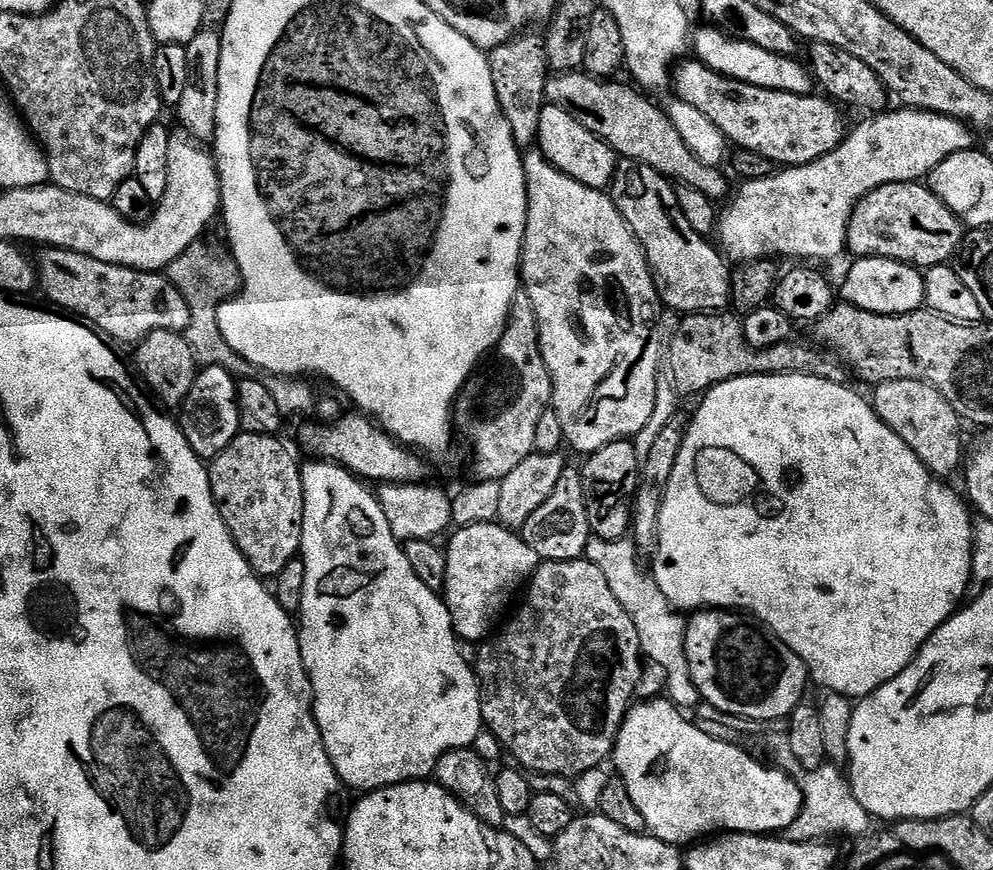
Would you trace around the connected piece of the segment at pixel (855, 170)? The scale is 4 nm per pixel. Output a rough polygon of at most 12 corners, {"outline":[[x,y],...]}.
{"outline":[[885,110],[835,150],[744,180],[727,259],[845,255],[878,186],[973,151],[961,120]]}

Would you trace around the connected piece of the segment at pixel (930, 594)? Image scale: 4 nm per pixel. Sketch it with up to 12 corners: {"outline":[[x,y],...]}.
{"outline":[[820,374],[703,393],[650,574],[863,698],[974,516]]}

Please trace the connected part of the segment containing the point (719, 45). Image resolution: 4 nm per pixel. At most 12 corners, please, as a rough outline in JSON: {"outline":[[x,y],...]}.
{"outline":[[719,27],[694,36],[715,72],[809,95],[810,72]]}

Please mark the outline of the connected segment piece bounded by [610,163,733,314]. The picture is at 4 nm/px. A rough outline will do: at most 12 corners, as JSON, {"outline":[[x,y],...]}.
{"outline":[[617,171],[616,209],[665,309],[727,309],[729,265],[690,226],[673,181]]}

